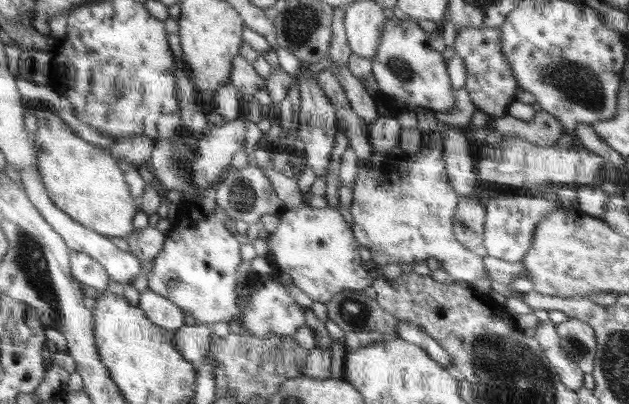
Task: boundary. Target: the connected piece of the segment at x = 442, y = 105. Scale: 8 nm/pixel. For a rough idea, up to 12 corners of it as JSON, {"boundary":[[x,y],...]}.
{"boundary":[[386,20],[373,55],[396,112],[454,108],[442,52],[416,21]]}

